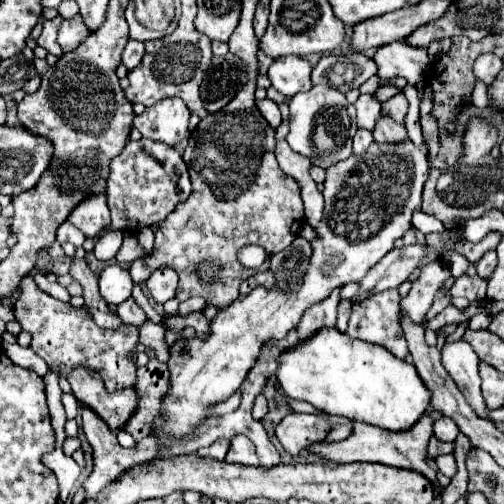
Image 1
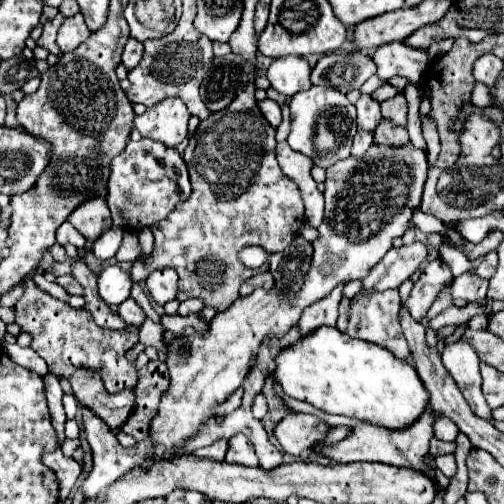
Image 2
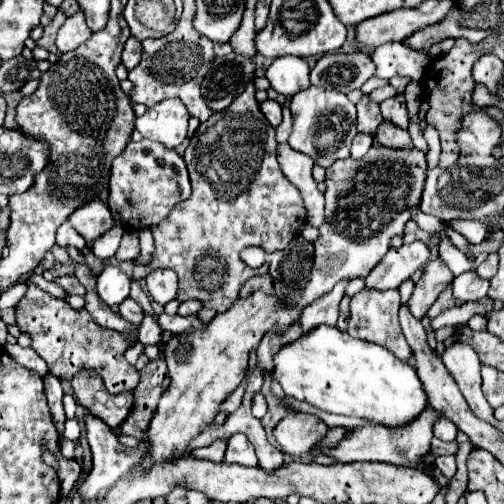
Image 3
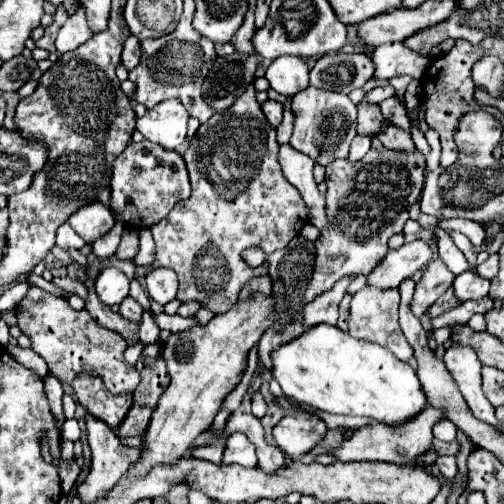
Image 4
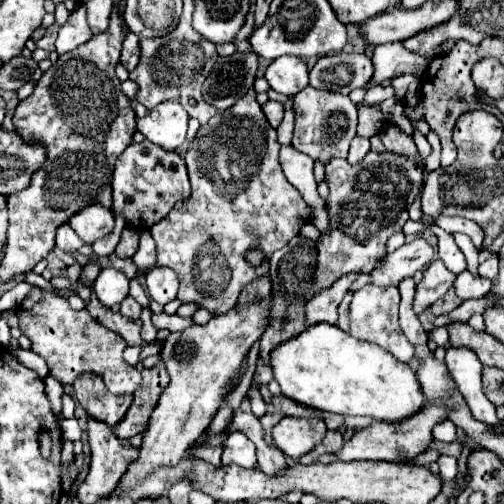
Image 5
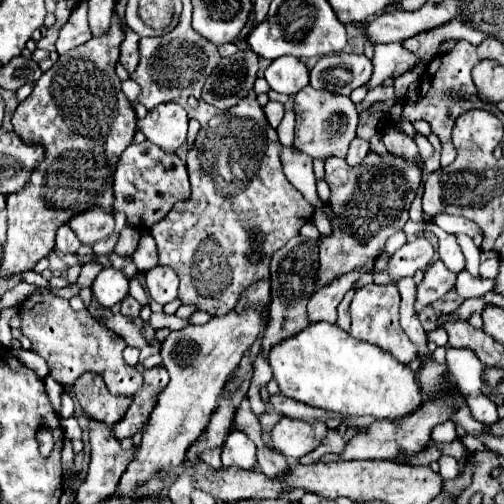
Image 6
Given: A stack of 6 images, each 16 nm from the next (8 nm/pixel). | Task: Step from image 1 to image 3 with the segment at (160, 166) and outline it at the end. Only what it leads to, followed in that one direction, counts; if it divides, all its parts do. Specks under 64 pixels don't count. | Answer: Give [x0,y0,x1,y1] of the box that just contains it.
[108,138,190,230]

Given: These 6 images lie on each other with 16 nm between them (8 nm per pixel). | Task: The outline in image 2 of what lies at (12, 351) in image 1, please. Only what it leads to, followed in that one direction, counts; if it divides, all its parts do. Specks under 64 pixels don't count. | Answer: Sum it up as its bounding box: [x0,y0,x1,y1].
[2,344,48,376]

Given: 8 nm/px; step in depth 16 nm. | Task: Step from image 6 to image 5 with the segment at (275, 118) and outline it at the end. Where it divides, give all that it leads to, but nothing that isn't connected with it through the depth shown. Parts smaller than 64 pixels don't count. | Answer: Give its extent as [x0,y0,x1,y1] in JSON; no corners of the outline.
[262,100,284,128]

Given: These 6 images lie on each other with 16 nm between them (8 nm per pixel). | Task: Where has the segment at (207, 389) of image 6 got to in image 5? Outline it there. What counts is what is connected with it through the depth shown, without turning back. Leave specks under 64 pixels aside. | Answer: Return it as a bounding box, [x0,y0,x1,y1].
[124,298,272,482]

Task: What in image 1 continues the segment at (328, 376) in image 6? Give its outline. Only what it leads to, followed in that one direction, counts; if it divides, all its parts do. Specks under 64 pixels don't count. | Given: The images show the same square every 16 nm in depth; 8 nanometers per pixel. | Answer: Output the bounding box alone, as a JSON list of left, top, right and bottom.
[278,328,432,432]

